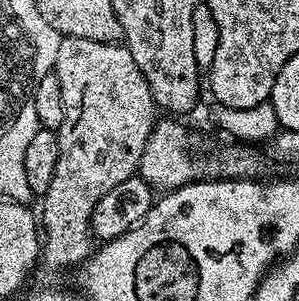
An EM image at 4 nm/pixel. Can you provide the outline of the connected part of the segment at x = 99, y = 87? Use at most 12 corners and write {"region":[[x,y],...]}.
{"region":[[66,36],[43,264],[95,248],[91,214],[138,175],[159,109],[124,43]]}

